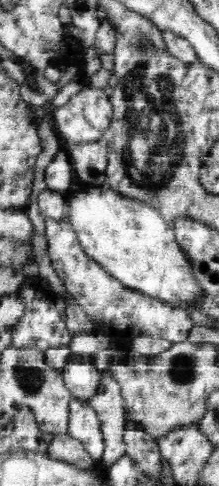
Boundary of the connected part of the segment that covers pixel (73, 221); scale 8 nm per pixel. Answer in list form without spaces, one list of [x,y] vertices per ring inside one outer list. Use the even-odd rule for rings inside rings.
[[[83,186],[83,190],[73,195],[66,195],[65,220],[67,226],[71,226],[75,238],[77,238],[83,252],[99,264],[109,275],[119,280],[130,290],[139,290],[164,301],[175,303],[177,306],[185,302],[195,303],[195,286],[193,286],[193,275],[183,251],[180,251],[176,243],[174,230],[167,226],[167,222],[159,212],[147,204],[121,196],[119,193],[103,186]]]

